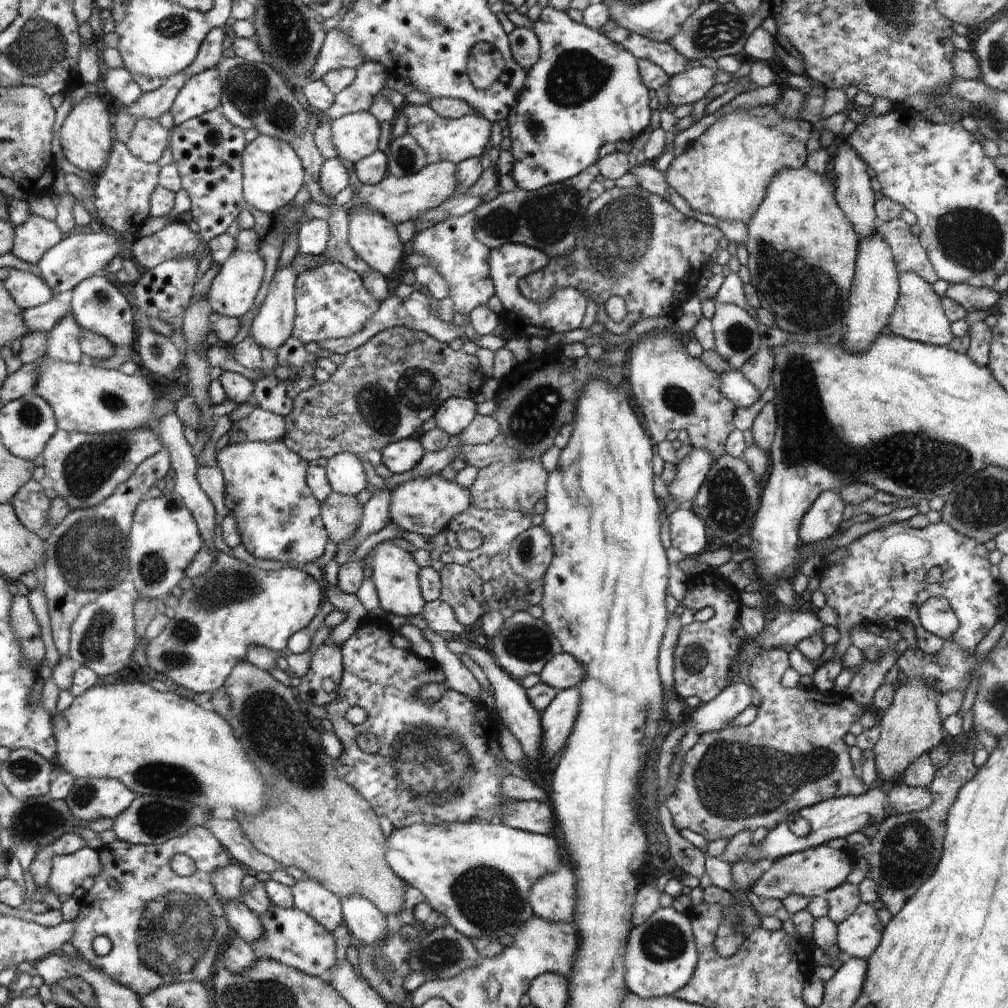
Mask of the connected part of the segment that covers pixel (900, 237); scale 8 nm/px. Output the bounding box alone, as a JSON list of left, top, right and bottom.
[875,217,940,285]

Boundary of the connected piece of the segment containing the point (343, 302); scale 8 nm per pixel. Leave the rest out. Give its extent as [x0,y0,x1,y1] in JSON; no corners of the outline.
[294,261,382,345]

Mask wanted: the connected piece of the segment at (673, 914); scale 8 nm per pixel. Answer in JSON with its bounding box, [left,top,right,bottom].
[626,907,699,999]

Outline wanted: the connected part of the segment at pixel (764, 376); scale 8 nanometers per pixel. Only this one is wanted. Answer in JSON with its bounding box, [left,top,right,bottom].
[740,341,774,392]

